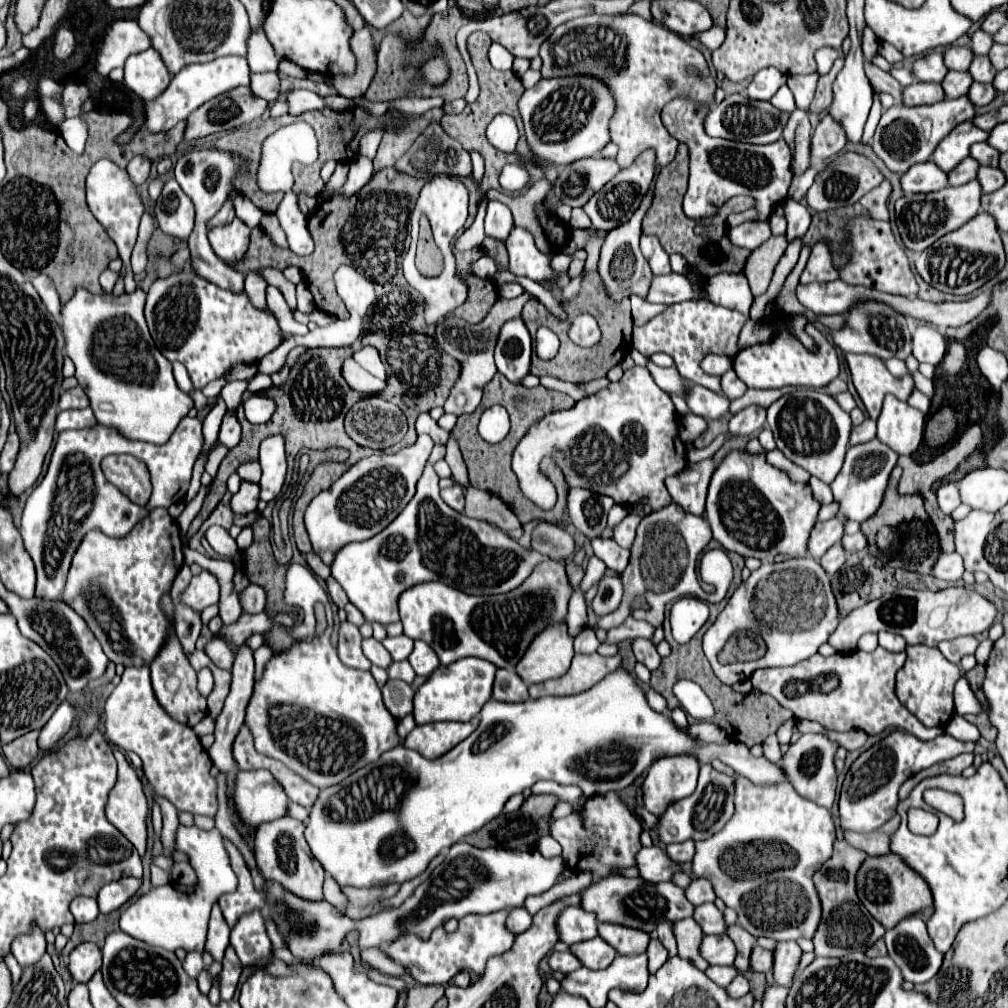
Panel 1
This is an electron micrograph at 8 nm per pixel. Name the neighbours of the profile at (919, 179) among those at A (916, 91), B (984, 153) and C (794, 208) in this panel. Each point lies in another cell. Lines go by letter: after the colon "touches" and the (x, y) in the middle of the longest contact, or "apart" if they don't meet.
A: apart
B: apart
C: apart

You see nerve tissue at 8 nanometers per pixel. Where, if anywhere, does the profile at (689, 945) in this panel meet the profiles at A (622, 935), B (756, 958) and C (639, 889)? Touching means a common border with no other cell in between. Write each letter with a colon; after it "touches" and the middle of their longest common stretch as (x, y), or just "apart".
A: apart
B: apart
C: touches (680, 918)

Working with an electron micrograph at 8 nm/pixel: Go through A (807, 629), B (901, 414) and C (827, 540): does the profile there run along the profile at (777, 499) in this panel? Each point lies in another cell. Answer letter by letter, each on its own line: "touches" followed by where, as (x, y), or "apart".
A: touches (796, 557)
B: apart
C: touches (808, 538)

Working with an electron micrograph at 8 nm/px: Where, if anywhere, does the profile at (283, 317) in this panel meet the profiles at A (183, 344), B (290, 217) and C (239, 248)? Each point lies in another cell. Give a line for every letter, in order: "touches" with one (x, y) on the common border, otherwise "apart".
A: touches (277, 320)
B: apart
C: apart

